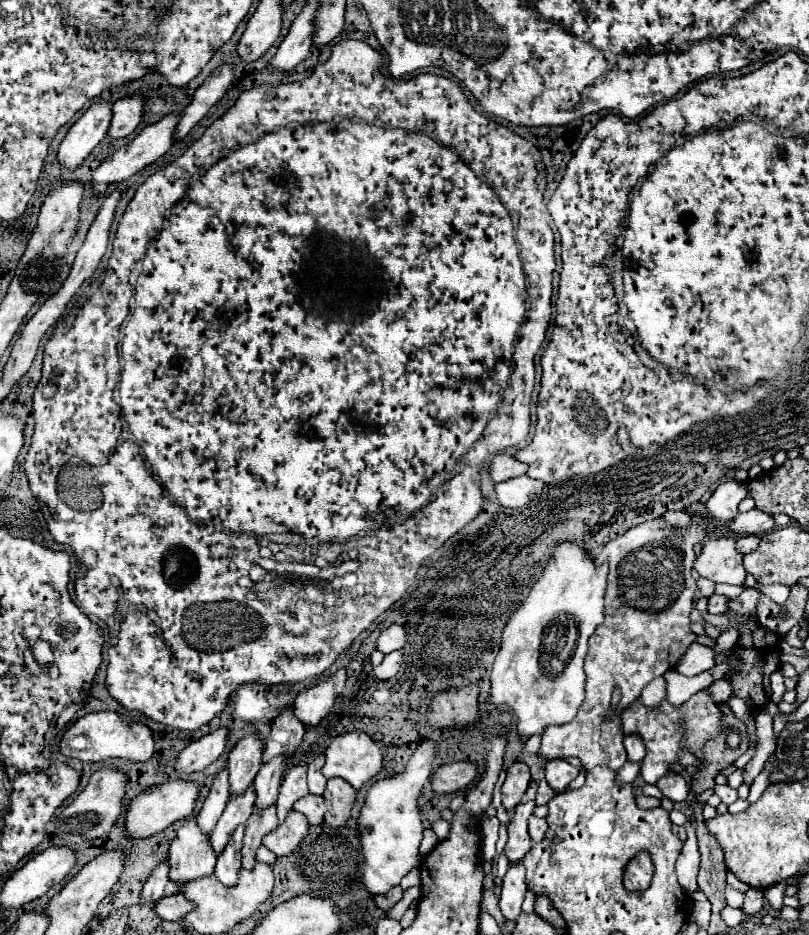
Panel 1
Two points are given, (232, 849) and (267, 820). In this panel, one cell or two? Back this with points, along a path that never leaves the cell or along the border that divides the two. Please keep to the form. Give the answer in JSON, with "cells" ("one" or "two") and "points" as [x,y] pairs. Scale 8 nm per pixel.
{"cells":"two","points":[[242,867],[242,858],[240,851],[242,848],[243,838],[245,835],[246,824]]}

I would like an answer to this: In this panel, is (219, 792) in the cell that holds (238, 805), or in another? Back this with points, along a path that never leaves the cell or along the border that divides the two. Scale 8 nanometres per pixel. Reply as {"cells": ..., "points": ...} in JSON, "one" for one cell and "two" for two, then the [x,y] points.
{"cells":"two","points":[[210,833],[215,829],[232,795]]}

